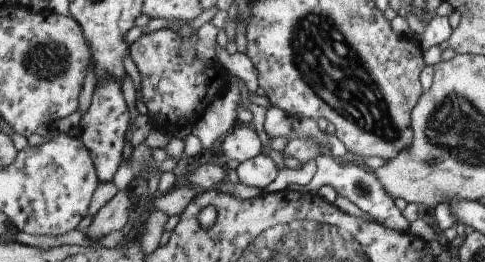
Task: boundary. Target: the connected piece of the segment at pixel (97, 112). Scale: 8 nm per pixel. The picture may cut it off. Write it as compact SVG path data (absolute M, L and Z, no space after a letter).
M108 75L104 79L104 83L98 85L90 111L80 121L82 139L86 141L90 153L96 161L102 183L114 181L118 171L124 167L124 147L126 147L124 141L128 141L128 131L132 127L130 121L134 121L134 119L132 119L130 109L126 105L126 99L124 99L124 93L122 93L122 83L116 77Z

